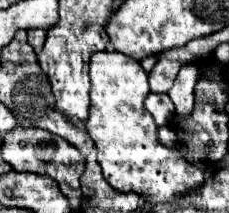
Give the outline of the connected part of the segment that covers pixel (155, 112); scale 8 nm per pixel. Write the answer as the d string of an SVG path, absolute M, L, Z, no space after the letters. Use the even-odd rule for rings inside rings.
M149 94L145 100L145 108L159 126L169 126L175 116L175 106L167 94Z

